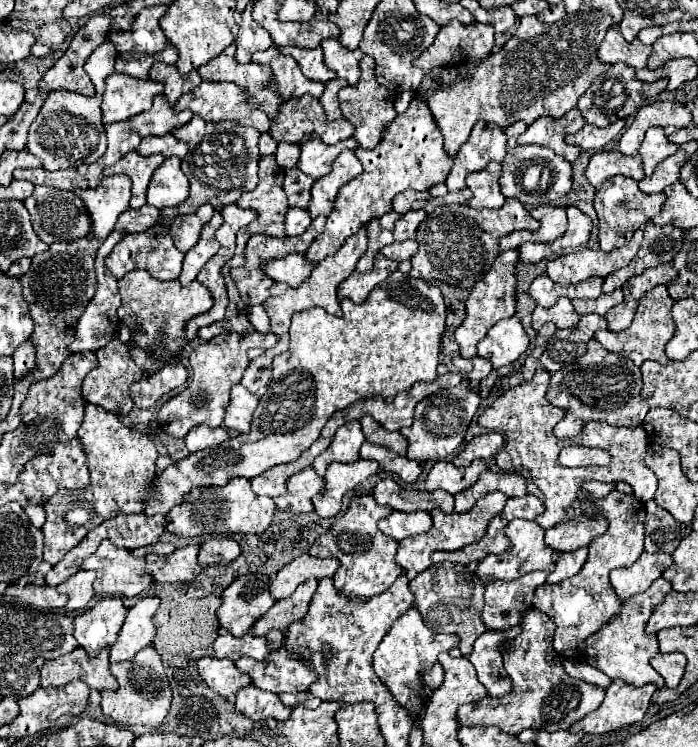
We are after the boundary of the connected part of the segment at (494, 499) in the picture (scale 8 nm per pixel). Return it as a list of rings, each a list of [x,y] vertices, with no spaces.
[[[493,491],[485,497],[481,497],[475,507],[471,511],[465,511],[465,513],[441,513],[439,509],[433,509],[431,511],[431,517],[433,517],[433,527],[423,533],[423,535],[415,535],[415,537],[407,537],[399,543],[399,549],[397,549],[397,561],[403,565],[405,571],[415,571],[415,573],[421,573],[425,571],[429,565],[431,565],[431,553],[433,551],[457,551],[465,545],[471,545],[475,541],[479,541],[485,531],[487,531],[487,525],[489,521],[499,515],[505,507],[505,501],[509,497],[499,493],[499,491]]]

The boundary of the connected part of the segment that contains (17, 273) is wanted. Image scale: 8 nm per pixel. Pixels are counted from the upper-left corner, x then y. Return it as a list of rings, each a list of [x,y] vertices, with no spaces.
[[[23,257],[23,259],[15,261],[15,263],[5,271],[5,275],[7,275],[7,277],[21,277],[21,275],[29,269],[29,265],[31,265],[31,259]]]

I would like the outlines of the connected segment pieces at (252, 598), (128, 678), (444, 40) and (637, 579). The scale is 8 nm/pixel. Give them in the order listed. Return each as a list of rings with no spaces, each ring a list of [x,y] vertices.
[[[243,575],[221,595],[221,607],[217,609],[219,625],[235,637],[243,637],[273,603],[275,599],[269,595],[269,577]]]
[[[145,647],[129,661],[111,663],[111,673],[119,681],[119,689],[101,693],[103,715],[123,725],[159,727],[165,721],[171,707],[171,687],[161,665],[161,655],[153,647]]]
[[[451,21],[439,29],[433,45],[415,59],[415,65],[423,71],[447,67],[459,49],[467,51],[469,57],[485,59],[493,49],[493,33],[489,24],[476,21],[473,25],[459,25],[459,21]]]
[[[643,553],[631,567],[621,567],[611,571],[611,585],[621,601],[643,593],[651,583],[671,567],[671,555],[667,553]]]

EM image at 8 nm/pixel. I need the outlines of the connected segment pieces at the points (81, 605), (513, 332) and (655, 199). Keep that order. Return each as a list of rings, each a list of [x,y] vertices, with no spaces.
[[[81,569],[73,577],[69,577],[65,583],[61,583],[57,587],[59,593],[69,597],[65,609],[69,609],[69,611],[85,609],[87,603],[93,599],[93,581],[95,581],[95,573]]]
[[[517,317],[503,319],[479,343],[479,357],[487,359],[493,369],[513,363],[529,347],[529,337]]]
[[[615,175],[609,181],[605,181],[601,185],[601,189],[595,193],[595,211],[599,217],[599,245],[601,245],[601,249],[605,253],[609,253],[611,249],[629,241],[635,229],[641,229],[647,221],[651,221],[651,217],[655,217],[661,211],[663,203],[665,203],[663,193],[645,195],[639,191],[637,181],[631,177]]]

